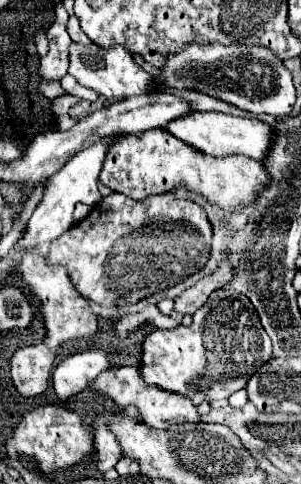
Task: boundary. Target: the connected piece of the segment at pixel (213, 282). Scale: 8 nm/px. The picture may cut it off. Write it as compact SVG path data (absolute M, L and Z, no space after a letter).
M221 263L219 271L211 277L201 279L197 285L183 291L181 295L177 295L174 299L174 309L182 314L192 316L198 309L200 309L207 301L207 297L219 289L223 283L231 281L233 273L231 267L227 263Z

